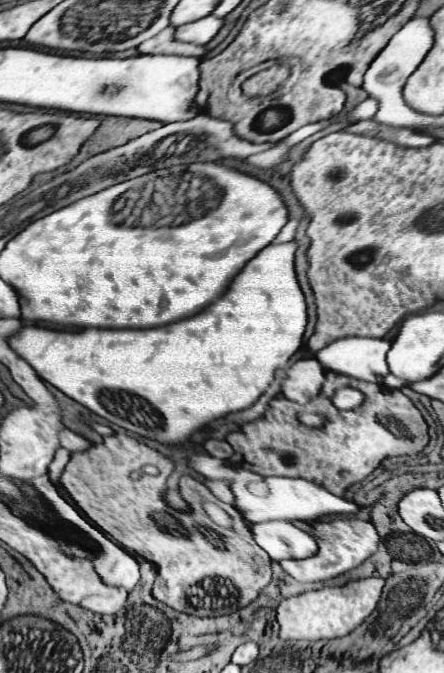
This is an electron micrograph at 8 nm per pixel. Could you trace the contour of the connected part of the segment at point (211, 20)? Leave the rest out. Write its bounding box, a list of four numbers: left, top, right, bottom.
[175,15,225,45]

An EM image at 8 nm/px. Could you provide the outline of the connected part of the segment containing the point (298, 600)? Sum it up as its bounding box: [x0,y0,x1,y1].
[277,577,385,639]

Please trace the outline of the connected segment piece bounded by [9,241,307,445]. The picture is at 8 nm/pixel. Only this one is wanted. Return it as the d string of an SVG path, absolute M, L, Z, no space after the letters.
M295 241L267 245L245 265L225 295L209 305L209 309L173 325L157 329L81 331L53 331L23 325L9 343L21 357L25 357L43 381L51 383L89 411L137 435L181 445L209 421L251 407L275 379L277 369L281 369L301 347L307 327L307 305L295 277L295 249Z

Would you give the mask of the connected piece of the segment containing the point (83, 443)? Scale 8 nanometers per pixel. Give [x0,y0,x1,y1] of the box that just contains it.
[61,429,91,451]

